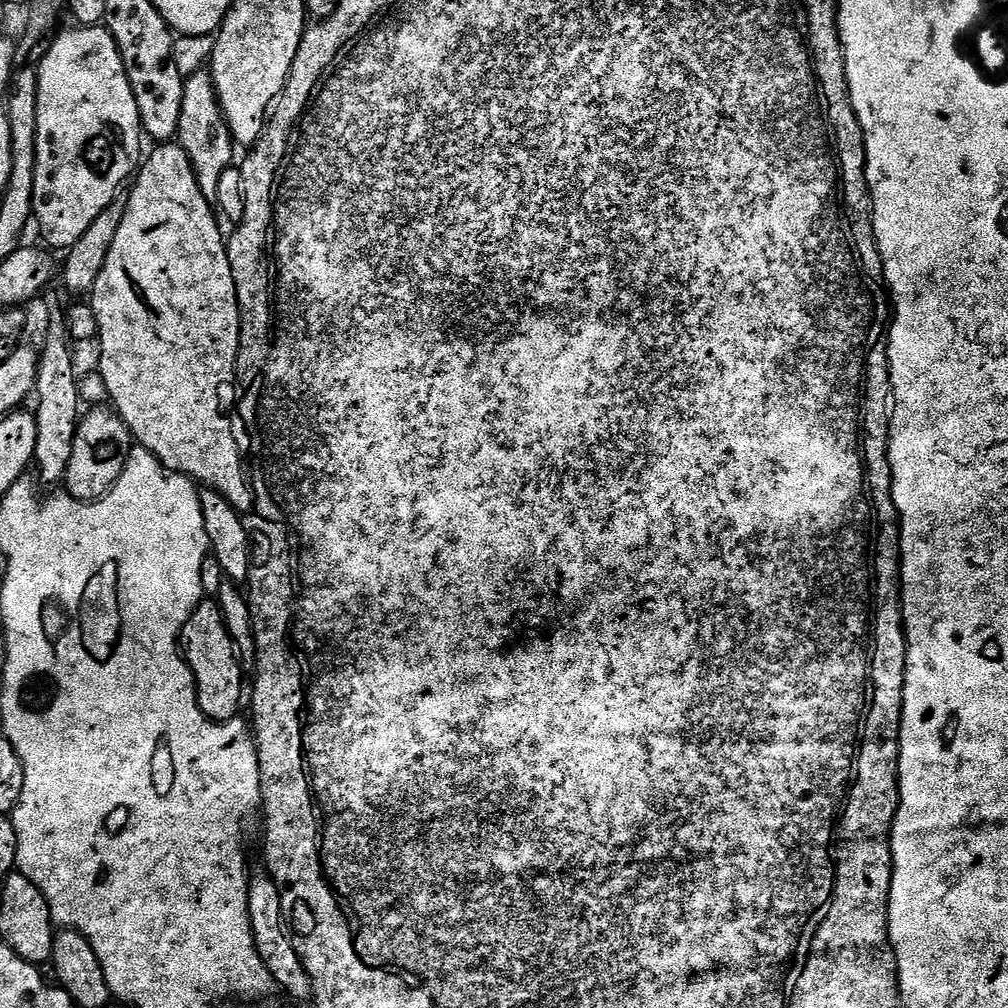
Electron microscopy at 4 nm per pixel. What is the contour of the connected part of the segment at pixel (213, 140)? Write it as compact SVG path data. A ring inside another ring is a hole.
M201 70L185 79L182 90L182 114L178 122L178 143L186 150L194 166L194 174L198 178L202 194L208 201L215 201L222 174L234 164L232 160L234 141L224 115L220 113L220 103L216 97L211 71Z

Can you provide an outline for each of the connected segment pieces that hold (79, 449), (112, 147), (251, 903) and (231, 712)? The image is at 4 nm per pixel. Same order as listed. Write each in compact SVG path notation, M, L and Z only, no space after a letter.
M111 407L96 408L93 412L85 411L76 425L76 437L72 443L74 454L66 477L66 491L75 500L101 500L110 489L120 482L120 475L132 453L134 441L132 432L124 425L121 416L117 416Z
M103 26L73 27L66 29L49 46L48 53L35 69L38 74L38 138L32 214L35 223L40 223L40 232L49 244L47 247L61 250L72 248L74 242L86 234L94 218L98 218L98 214L102 214L102 210L106 210L106 206L110 206L110 202L114 202L117 194L133 179L141 159L142 141L138 102L134 102L134 90L130 90L114 38Z
M266 872L249 879L247 892L247 913L250 914L251 933L254 934L255 949L262 958L263 965L270 971L281 993L288 994L292 999L300 1002L311 1001L312 979L306 974L306 966L302 966L301 958L294 950L292 937L287 934L284 922L284 912L281 910L281 892L272 877Z
M205 598L193 610L186 626L180 631L179 647L196 679L198 706L202 706L202 714L206 714L211 720L237 719L240 691L243 688L245 691L246 680L244 684L244 676L240 673L242 661L236 651L236 645L226 630L222 610L215 599Z

